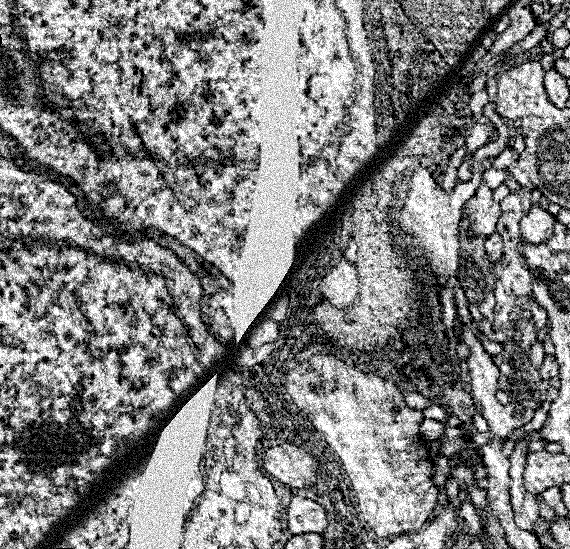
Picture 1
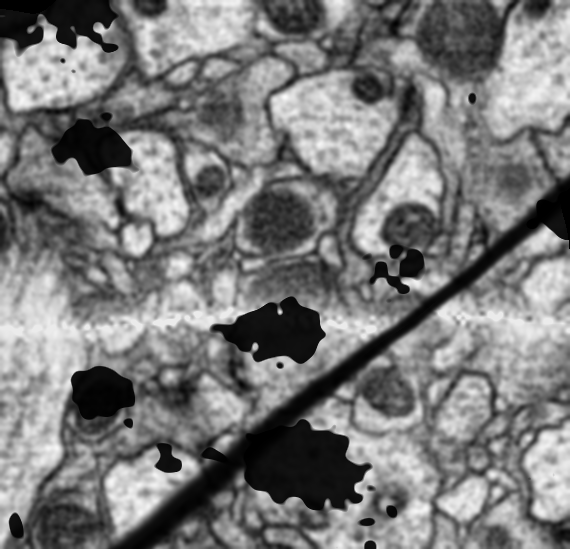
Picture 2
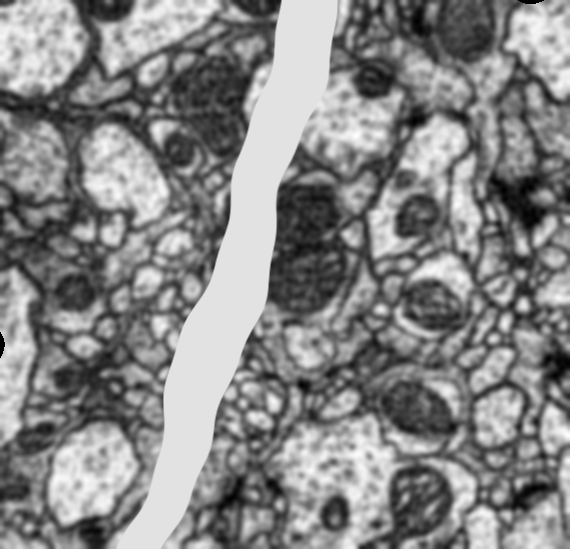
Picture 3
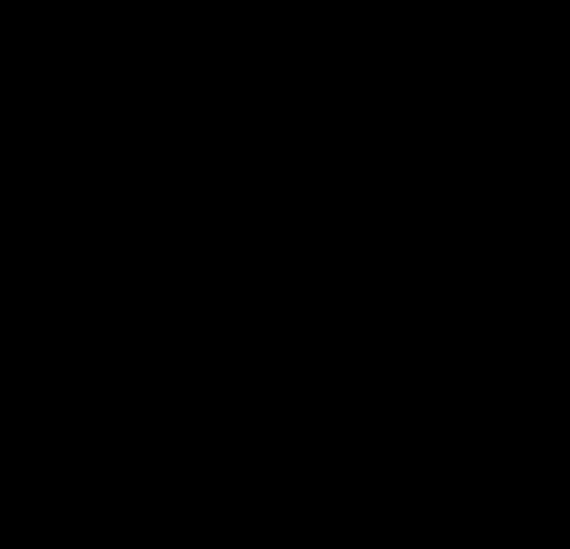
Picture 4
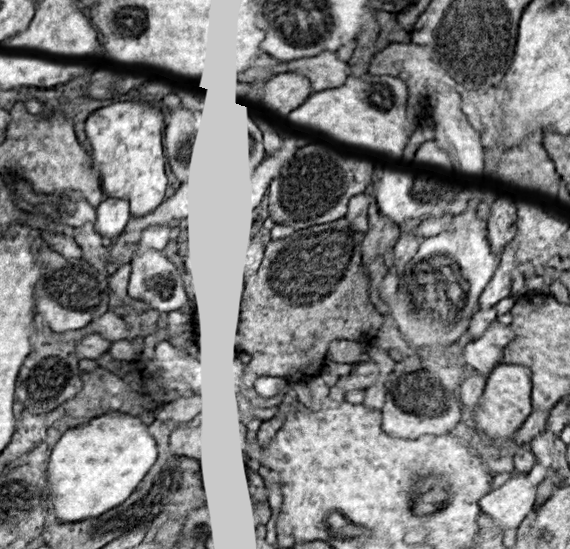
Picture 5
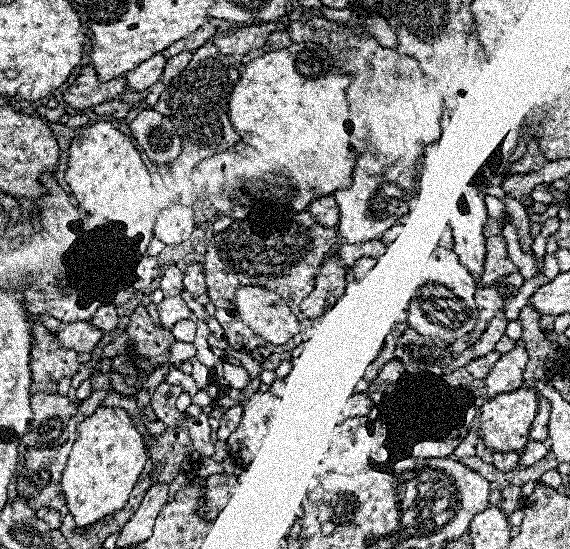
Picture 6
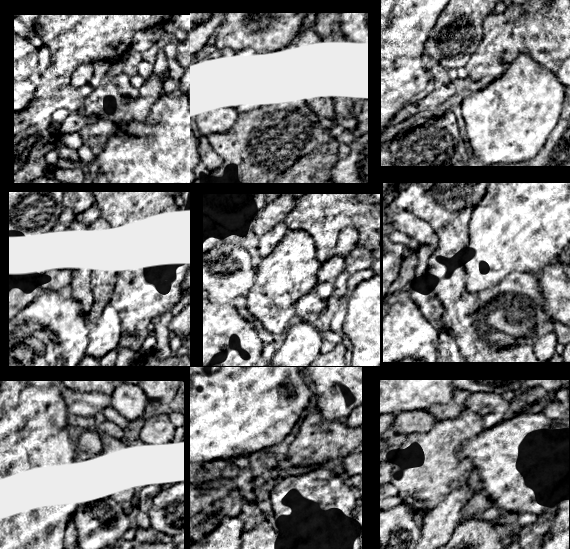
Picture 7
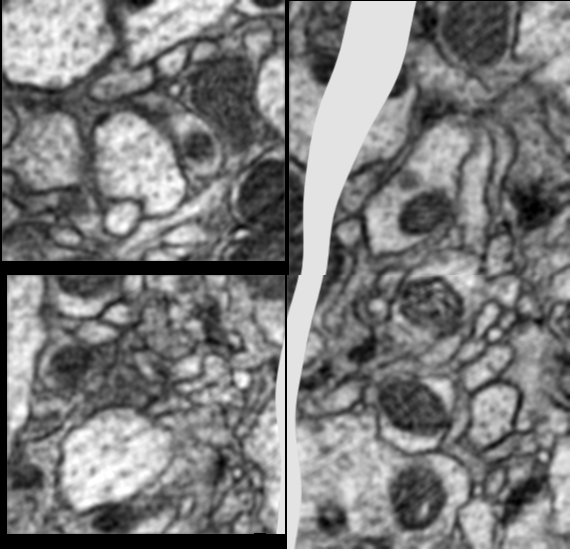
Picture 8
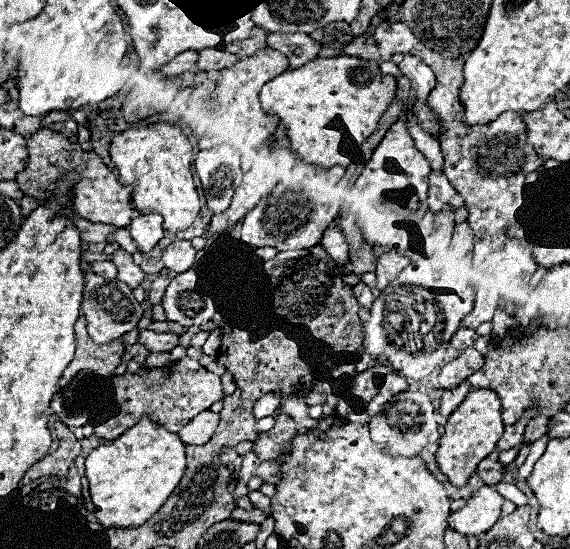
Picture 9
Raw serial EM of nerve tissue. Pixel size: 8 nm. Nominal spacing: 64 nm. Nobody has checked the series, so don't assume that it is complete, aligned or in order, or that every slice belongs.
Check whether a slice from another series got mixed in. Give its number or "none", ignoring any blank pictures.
1

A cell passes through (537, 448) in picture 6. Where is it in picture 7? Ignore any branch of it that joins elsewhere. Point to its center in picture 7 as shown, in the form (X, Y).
(361, 259)

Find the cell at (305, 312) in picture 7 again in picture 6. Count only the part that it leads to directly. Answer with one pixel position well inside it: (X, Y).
(512, 497)

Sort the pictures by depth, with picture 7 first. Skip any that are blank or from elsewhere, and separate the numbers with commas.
7, 9, 2, 5, 8, 3, 6

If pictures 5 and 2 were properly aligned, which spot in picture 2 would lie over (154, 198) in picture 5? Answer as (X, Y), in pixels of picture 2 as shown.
(178, 223)

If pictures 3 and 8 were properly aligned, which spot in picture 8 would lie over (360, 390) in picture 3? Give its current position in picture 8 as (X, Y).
(357, 386)

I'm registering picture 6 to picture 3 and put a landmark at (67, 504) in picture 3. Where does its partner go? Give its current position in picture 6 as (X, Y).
(85, 501)

